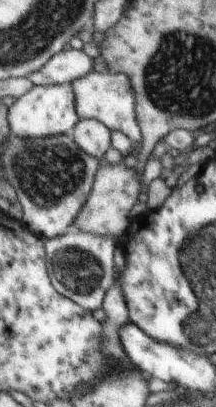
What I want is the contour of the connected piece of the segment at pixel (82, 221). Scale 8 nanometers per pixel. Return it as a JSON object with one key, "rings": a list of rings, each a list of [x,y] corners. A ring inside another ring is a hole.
{"rings":[[[103,158],[100,161],[98,171],[95,173],[94,180],[93,190],[89,193],[83,208],[76,216],[72,229],[96,235],[118,236],[119,241],[121,241],[124,230],[128,228],[129,210],[139,200],[141,178],[139,178],[135,167],[129,168],[123,161],[110,164]]]}

